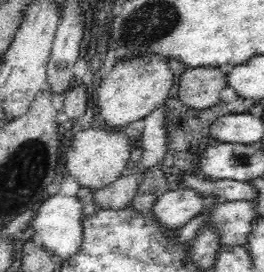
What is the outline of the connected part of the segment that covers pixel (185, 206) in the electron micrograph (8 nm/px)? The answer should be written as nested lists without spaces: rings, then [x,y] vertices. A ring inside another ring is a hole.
[[[183,187],[163,194],[152,209],[165,225],[181,228],[205,210],[205,204],[203,204],[205,198],[207,196],[200,191],[192,187]]]

